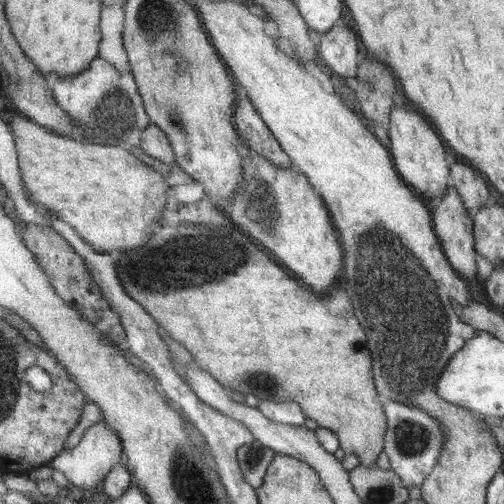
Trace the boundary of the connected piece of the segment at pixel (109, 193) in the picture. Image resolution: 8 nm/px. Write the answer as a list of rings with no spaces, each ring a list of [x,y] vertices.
[[[15,116],[11,128],[17,136],[17,146],[21,154],[21,170],[27,182],[27,188],[37,194],[35,198],[41,200],[47,208],[53,210],[61,220],[73,224],[77,232],[99,252],[113,254],[115,250],[137,250],[145,246],[155,228],[161,228],[163,214],[167,214],[169,204],[169,190],[171,184],[157,168],[149,166],[135,154],[127,152],[119,146],[101,146],[95,142],[85,142],[77,138],[57,136],[51,134],[49,128],[43,128],[25,116]]]

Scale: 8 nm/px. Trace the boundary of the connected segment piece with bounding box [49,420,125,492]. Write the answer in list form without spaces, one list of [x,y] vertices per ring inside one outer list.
[[[103,420],[87,430],[87,434],[83,436],[83,442],[77,448],[73,448],[73,450],[65,448],[59,458],[51,460],[49,468],[59,470],[61,474],[67,476],[67,480],[73,486],[79,486],[87,492],[89,488],[97,486],[99,482],[105,482],[105,478],[113,472],[113,468],[117,468],[117,464],[121,464],[121,454],[125,454],[121,436],[113,428],[109,428],[109,424]]]

